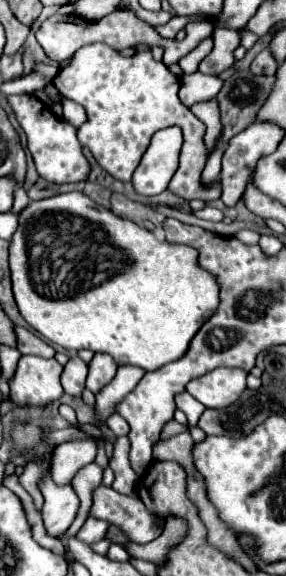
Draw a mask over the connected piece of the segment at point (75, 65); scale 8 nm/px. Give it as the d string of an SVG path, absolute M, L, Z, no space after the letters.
M104 43L84 45L72 55L70 63L58 71L52 83L66 99L86 109L88 121L78 129L80 143L92 151L100 167L112 177L120 181L132 179L138 159L144 155L152 135L158 129L178 125L184 133L184 149L180 153L180 167L170 181L170 191L186 201L212 201L220 197L218 185L210 189L200 185L200 171L206 163L206 147L202 141L206 125L178 101L180 79L174 77L164 63L154 61L148 49L124 57Z

